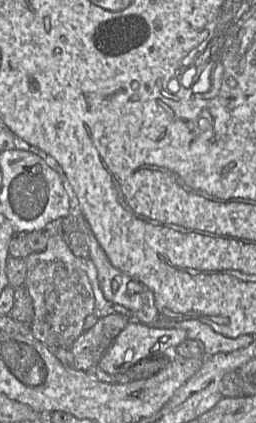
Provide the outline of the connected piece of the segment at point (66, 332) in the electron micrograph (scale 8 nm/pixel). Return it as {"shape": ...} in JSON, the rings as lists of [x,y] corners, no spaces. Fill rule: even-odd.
{"shape":[[[60,234],[48,239],[44,251],[32,252],[25,261],[25,285],[34,305],[30,326],[32,335],[50,349],[70,349],[84,332],[85,320],[95,308],[95,295],[85,270],[85,261],[70,251]]]}

